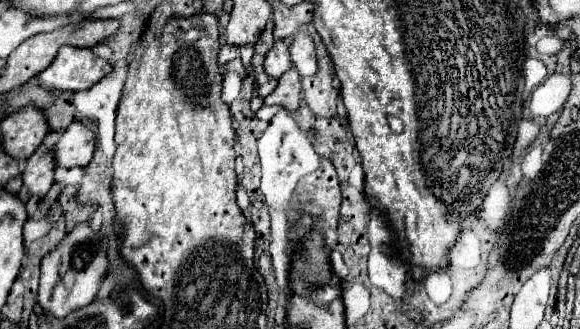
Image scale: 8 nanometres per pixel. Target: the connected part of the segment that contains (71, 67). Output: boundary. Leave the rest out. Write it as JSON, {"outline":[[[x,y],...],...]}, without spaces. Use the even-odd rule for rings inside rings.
{"outline":[[[61,46],[59,54],[55,56],[55,60],[49,64],[49,68],[45,68],[37,80],[39,84],[43,84],[49,90],[69,90],[69,92],[79,92],[79,90],[87,90],[93,84],[97,84],[103,76],[107,76],[111,72],[111,64],[99,56],[95,56],[89,48],[75,48],[75,46]]]}

